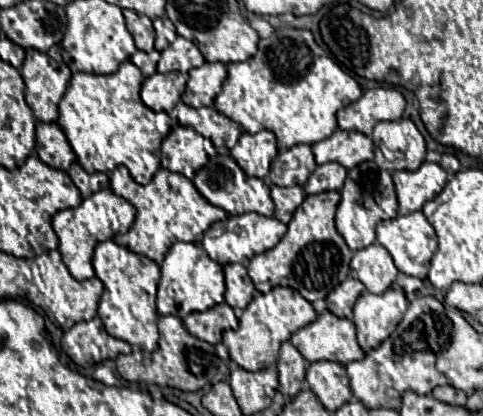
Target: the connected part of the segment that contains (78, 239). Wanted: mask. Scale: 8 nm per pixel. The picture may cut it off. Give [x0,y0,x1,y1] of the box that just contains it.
[52,189,124,281]

